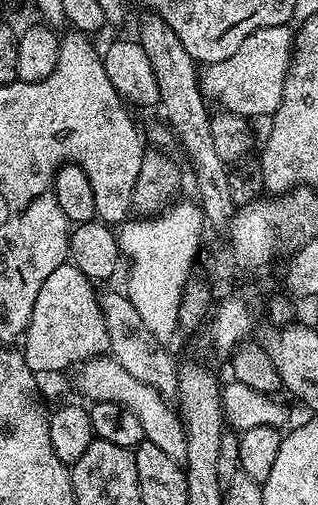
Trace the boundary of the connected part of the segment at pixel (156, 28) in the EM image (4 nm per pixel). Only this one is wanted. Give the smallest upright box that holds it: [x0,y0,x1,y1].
[136,16,236,226]

